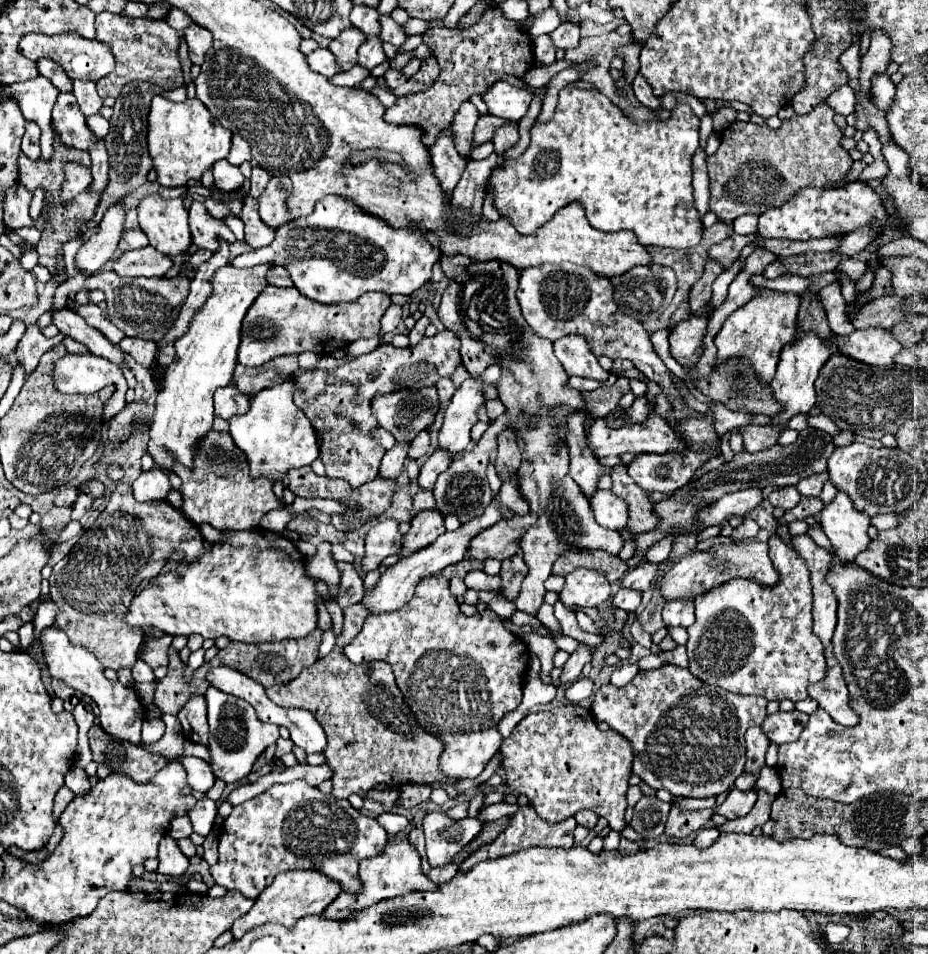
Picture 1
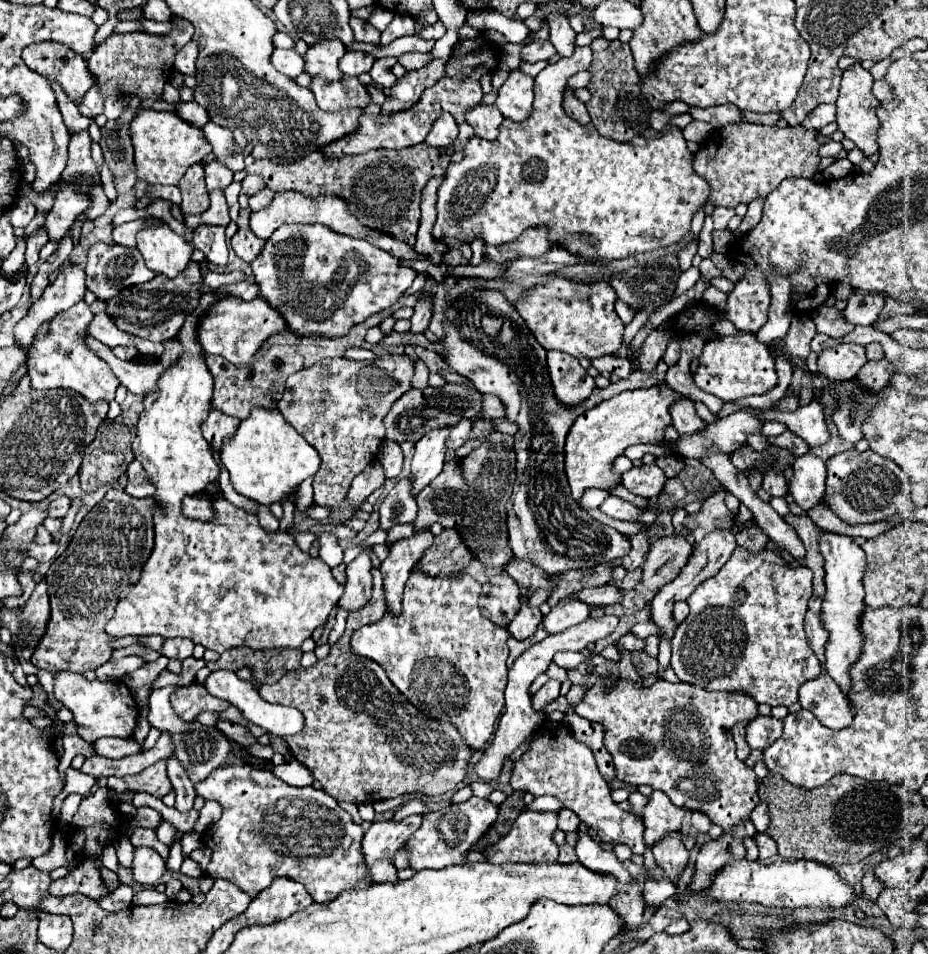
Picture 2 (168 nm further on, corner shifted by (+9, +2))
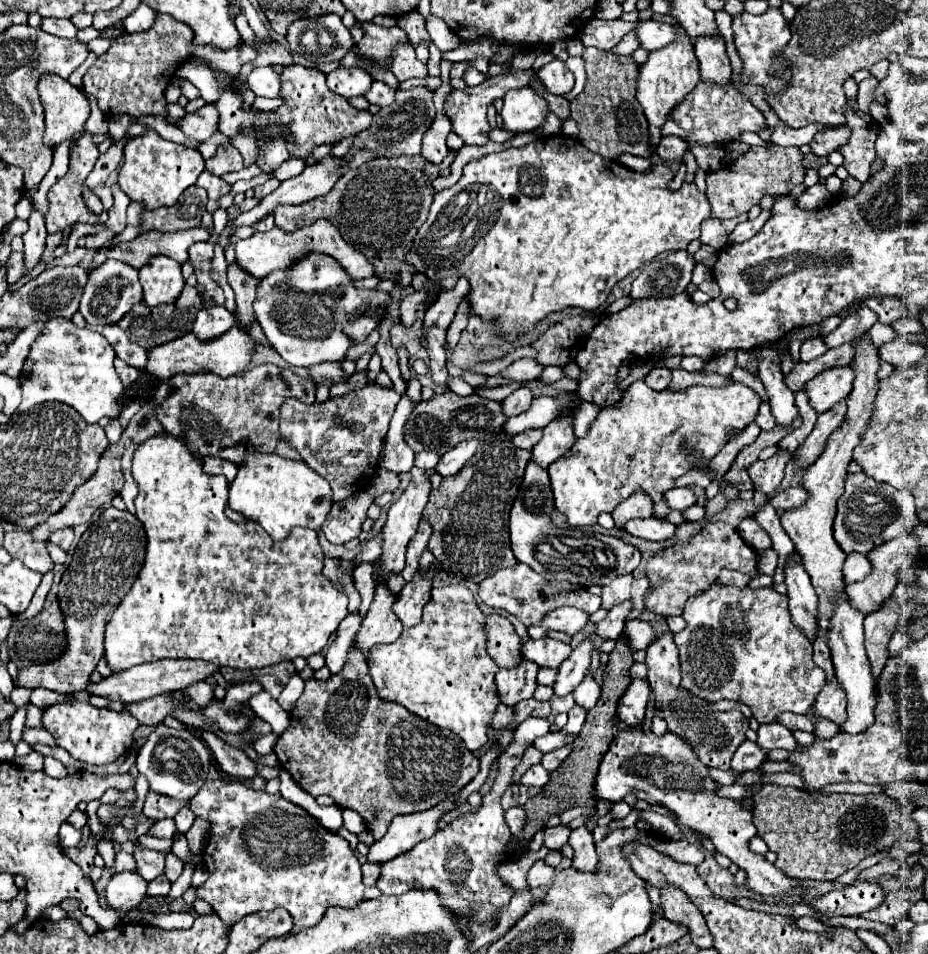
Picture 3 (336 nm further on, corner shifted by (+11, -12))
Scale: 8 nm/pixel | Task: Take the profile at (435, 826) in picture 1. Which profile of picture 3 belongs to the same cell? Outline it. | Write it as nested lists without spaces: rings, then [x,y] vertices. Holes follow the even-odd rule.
[[[528,718],[516,728],[516,740],[508,746],[508,750],[498,758],[498,774],[496,782],[492,786],[492,792],[484,796],[484,802],[478,810],[472,814],[462,814],[454,818],[444,830],[438,830],[432,838],[420,842],[416,848],[408,850],[406,854],[400,854],[388,862],[382,864],[380,878],[376,886],[382,894],[402,894],[408,890],[440,890],[444,894],[444,904],[456,908],[466,908],[470,902],[478,904],[492,904],[496,908],[502,908],[510,902],[512,894],[516,890],[506,884],[500,874],[498,866],[506,860],[506,846],[512,838],[506,822],[504,822],[504,810],[500,806],[500,798],[504,790],[512,782],[512,770],[522,760],[524,750],[538,738],[546,736],[550,732],[550,724],[546,718]]]

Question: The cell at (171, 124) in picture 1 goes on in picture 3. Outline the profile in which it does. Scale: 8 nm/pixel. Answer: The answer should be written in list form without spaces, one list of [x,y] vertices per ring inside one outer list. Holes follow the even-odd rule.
[[[148,130],[144,136],[132,138],[124,146],[124,164],[118,174],[118,186],[132,202],[140,202],[144,210],[156,210],[162,206],[174,206],[180,194],[196,184],[202,170],[204,158],[198,150],[162,140],[154,130]]]

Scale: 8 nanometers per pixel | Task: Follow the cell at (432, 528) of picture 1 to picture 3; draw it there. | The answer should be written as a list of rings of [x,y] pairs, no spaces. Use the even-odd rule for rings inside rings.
[[[376,586],[376,594],[370,604],[370,610],[366,618],[362,620],[356,640],[352,642],[352,646],[362,650],[364,658],[370,654],[372,646],[392,644],[400,636],[402,626],[400,626],[400,620],[392,612],[394,602],[396,602],[396,596],[392,596],[388,586]]]

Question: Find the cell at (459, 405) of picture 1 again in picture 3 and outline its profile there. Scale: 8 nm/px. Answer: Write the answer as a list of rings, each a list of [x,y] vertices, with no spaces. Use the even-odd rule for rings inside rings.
[[[412,468],[412,482],[406,488],[406,492],[390,506],[388,510],[388,520],[382,526],[382,554],[380,554],[380,570],[376,574],[376,584],[386,584],[390,574],[400,574],[404,570],[404,562],[406,562],[406,546],[412,540],[412,536],[418,530],[418,522],[422,518],[422,510],[428,504],[428,496],[430,496],[430,482],[428,476],[424,474],[424,470]]]

